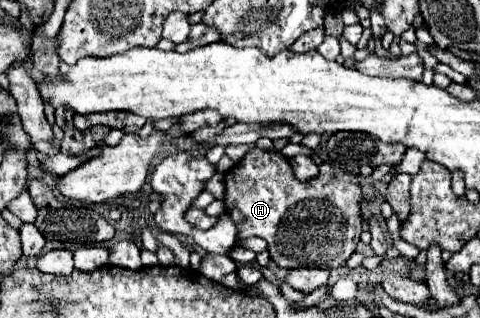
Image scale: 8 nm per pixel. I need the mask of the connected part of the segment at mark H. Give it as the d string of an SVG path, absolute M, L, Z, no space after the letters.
M259 147L251 149L239 161L239 165L231 167L225 173L225 209L237 225L237 239L263 237L269 243L271 259L285 269L299 269L299 267L335 269L345 265L347 259L355 253L355 247L359 243L361 233L359 199L361 189L357 185L357 179L349 171L323 163L319 177L313 177L311 181L295 181L289 161L279 151L263 151Z

